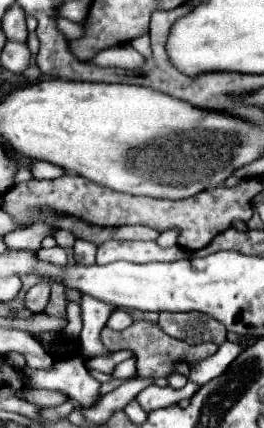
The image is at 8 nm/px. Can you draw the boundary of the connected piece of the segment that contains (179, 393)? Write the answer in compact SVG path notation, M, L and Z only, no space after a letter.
M187 382L187 386L181 390L149 386L137 396L137 402L143 406L145 412L151 412L151 410L157 410L157 408L163 408L169 404L177 404L183 398L191 398L199 388L201 388L201 384L197 384L197 382Z

